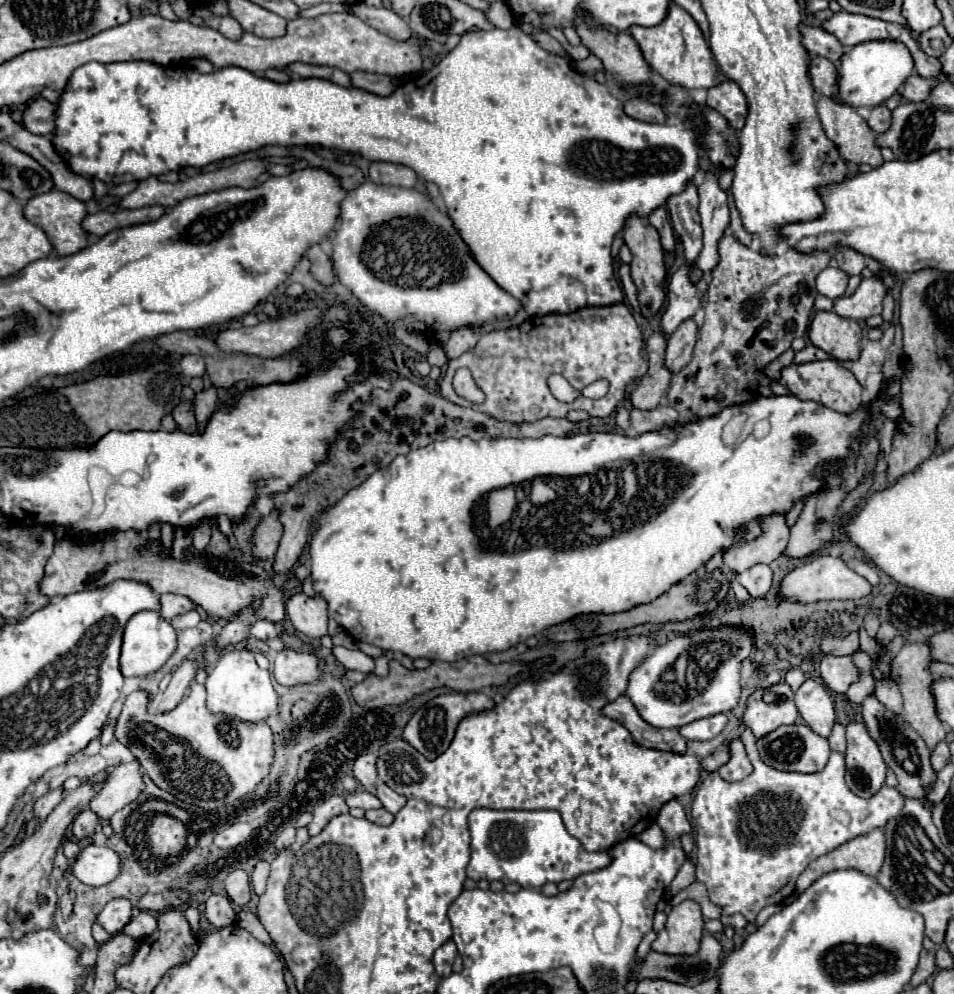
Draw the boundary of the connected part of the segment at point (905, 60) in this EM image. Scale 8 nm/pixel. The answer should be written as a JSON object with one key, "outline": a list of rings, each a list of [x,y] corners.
{"outline":[[[884,40],[884,42],[864,42],[850,50],[846,50],[836,68],[838,72],[838,96],[836,102],[852,106],[852,108],[874,108],[894,96],[904,80],[914,74],[914,62],[908,48],[900,42]]]}

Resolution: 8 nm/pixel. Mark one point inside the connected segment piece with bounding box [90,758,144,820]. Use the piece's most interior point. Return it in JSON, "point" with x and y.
{"point":[125,782]}

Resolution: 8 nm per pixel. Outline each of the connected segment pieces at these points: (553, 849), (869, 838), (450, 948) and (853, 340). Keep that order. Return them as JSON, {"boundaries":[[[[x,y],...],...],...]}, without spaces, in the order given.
{"boundaries":[[[[478,808],[478,810],[472,810],[472,814],[468,816],[468,826],[470,826],[470,834],[472,834],[472,856],[470,856],[470,862],[468,862],[468,868],[466,868],[466,874],[468,874],[468,878],[472,878],[472,880],[482,880],[482,878],[486,878],[488,882],[492,882],[492,880],[500,880],[500,882],[504,882],[504,884],[510,884],[510,882],[516,882],[516,884],[520,884],[520,886],[532,886],[532,888],[540,888],[542,884],[546,884],[546,882],[560,882],[560,880],[574,880],[576,876],[580,876],[580,874],[584,874],[584,872],[592,872],[592,870],[600,870],[600,868],[604,868],[604,866],[608,866],[608,862],[610,862],[610,856],[608,856],[608,852],[586,852],[584,848],[582,848],[582,844],[574,838],[574,836],[570,836],[568,834],[568,830],[562,826],[562,818],[560,818],[560,814],[556,812],[556,810],[490,810],[490,808]]],[[[876,828],[868,834],[856,836],[852,840],[848,840],[846,844],[838,846],[836,850],[816,858],[814,862],[810,862],[810,866],[800,874],[798,882],[796,882],[796,892],[804,892],[814,880],[818,880],[820,876],[834,872],[834,870],[860,870],[862,874],[868,876],[876,876],[882,868],[884,862],[884,830]]],[[[450,940],[446,942],[436,950],[436,954],[433,955],[432,963],[438,976],[448,976],[450,974],[450,966],[452,966],[452,960],[456,956],[456,944]]],[[[816,312],[808,326],[808,338],[834,360],[856,360],[860,354],[862,328],[856,320],[840,318],[834,312]]]]}

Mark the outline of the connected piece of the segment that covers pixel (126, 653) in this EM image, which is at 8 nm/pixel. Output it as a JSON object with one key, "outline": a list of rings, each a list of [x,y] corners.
{"outline":[[[144,610],[134,614],[126,628],[124,628],[124,638],[122,638],[122,652],[120,652],[120,672],[130,678],[130,676],[144,676],[150,672],[160,670],[166,660],[172,656],[172,652],[176,650],[176,632],[170,626],[170,622],[166,622],[158,612],[154,610]]]}

